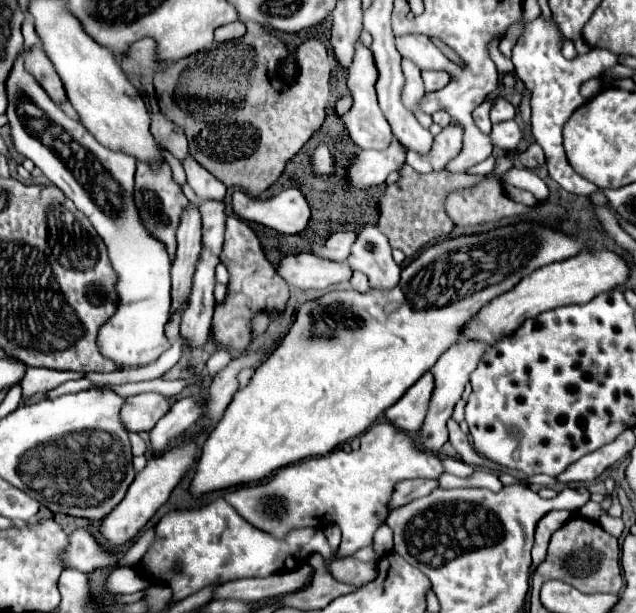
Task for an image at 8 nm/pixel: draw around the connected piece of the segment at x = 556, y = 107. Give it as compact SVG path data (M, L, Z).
M539 19L531 23L523 23L523 31L517 37L513 45L513 63L517 69L517 77L525 83L527 91L531 93L531 131L535 135L535 141L543 147L547 157L547 169L549 175L567 191L575 195L589 195L595 193L597 187L583 179L567 161L563 151L563 135L561 129L565 121L571 117L571 113L585 103L585 99L579 95L579 85L585 79L599 77L603 71L617 65L617 55L606 49L593 49L592 55L577 55L569 61L561 55L563 45L563 33L553 23L553 19Z

